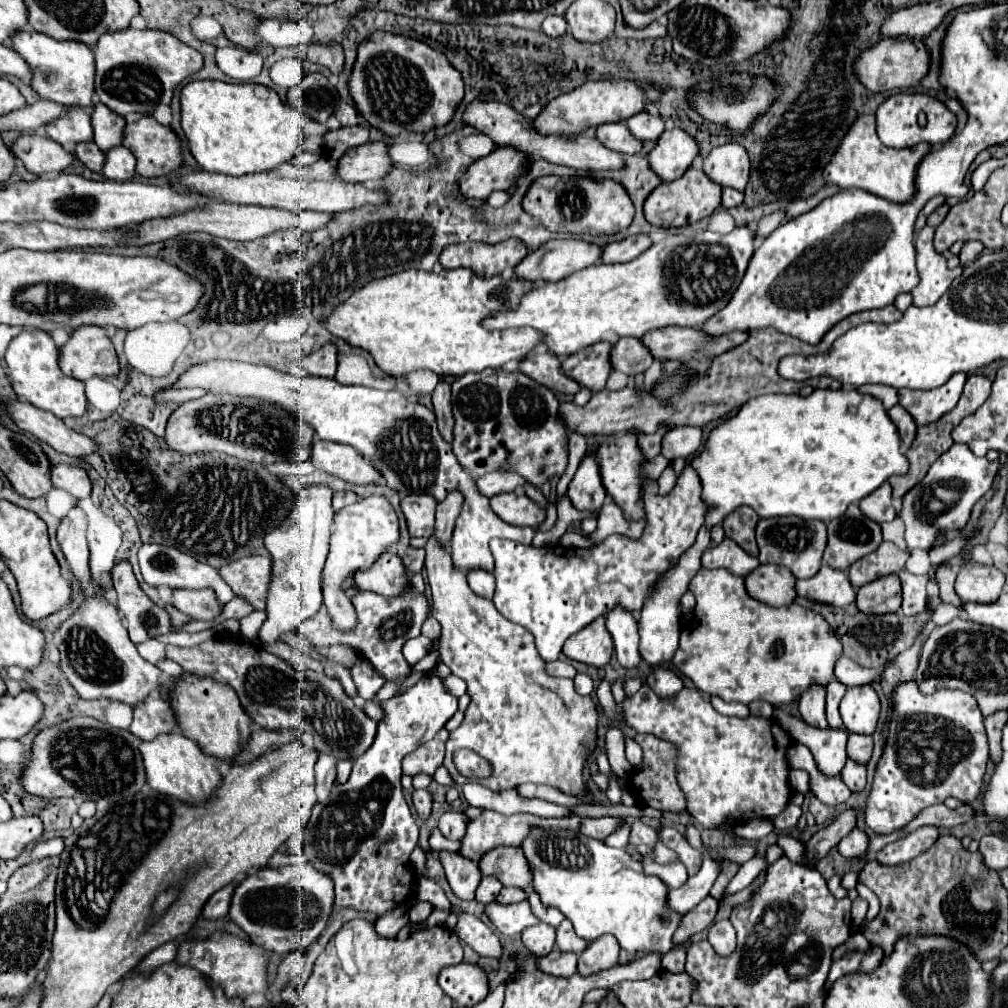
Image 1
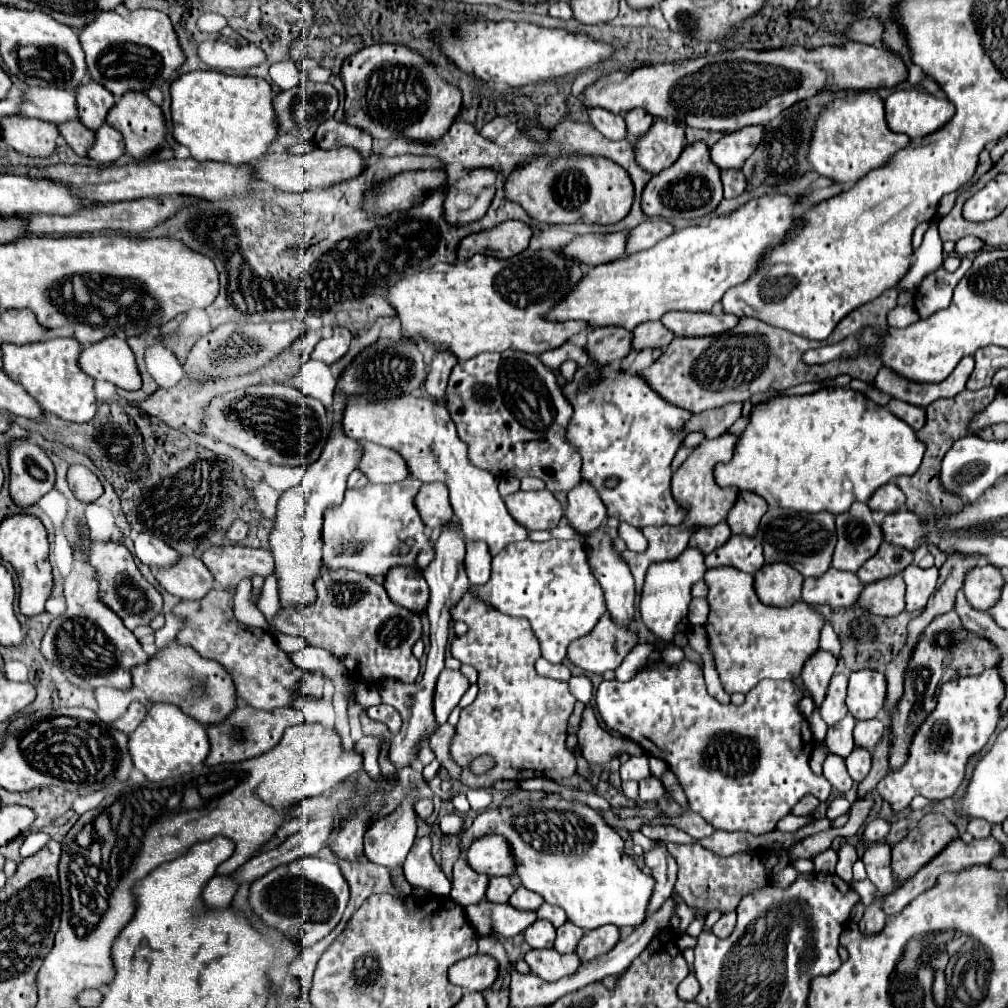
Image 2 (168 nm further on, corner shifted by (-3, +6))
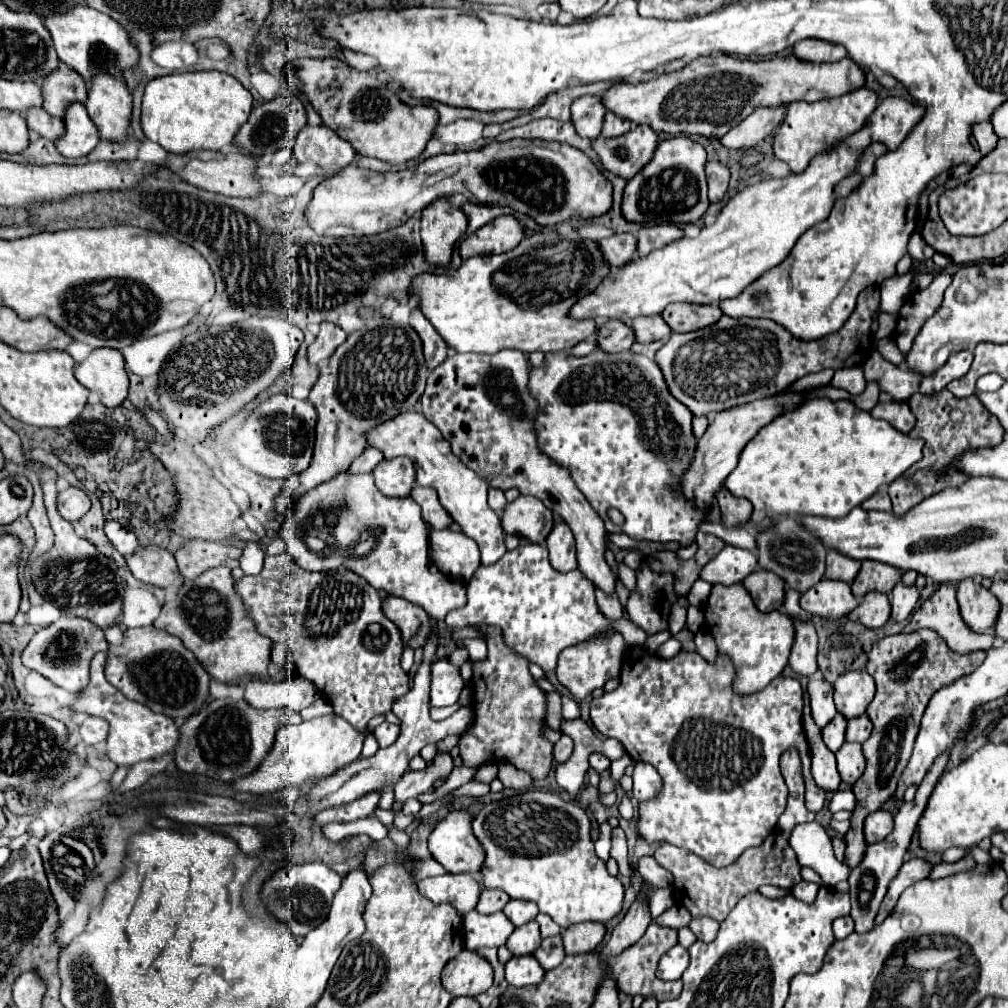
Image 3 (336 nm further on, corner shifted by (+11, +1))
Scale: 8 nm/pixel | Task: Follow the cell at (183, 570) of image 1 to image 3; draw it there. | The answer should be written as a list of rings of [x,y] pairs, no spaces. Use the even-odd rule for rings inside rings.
[[[105,521],[105,535],[121,555],[129,555],[139,549],[137,537],[131,531],[123,529],[117,521]]]

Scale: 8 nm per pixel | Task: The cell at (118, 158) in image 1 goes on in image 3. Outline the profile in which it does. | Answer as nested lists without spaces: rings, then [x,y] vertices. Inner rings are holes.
[[[71,103],[65,109],[65,133],[55,141],[57,151],[63,157],[83,157],[95,149],[99,143],[99,133],[89,119],[83,103]]]

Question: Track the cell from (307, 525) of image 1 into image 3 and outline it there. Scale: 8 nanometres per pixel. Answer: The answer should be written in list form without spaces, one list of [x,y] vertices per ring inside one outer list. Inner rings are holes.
[[[361,307],[357,315],[365,319],[365,325],[337,347],[311,389],[309,401],[317,409],[315,453],[311,465],[299,475],[301,485],[293,499],[333,479],[339,471],[347,471],[353,459],[367,449],[367,431],[409,411],[425,389],[429,369],[415,329],[409,325],[393,325],[393,321],[381,317],[375,307]]]

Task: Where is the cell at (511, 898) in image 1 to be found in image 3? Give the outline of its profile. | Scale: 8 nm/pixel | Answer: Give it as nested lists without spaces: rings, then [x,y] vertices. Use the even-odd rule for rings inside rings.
[[[511,899],[511,901],[505,905],[503,913],[509,917],[509,921],[511,921],[515,927],[521,927],[521,925],[525,925],[527,921],[535,919],[537,913],[539,913],[539,909],[537,909],[537,905],[531,903],[531,901]]]

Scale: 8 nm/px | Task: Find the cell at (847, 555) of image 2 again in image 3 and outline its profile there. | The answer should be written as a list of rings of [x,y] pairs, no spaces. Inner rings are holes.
[[[827,553],[827,573],[829,579],[839,579],[851,583],[861,569],[861,561],[849,561],[849,557],[841,557],[841,553]]]

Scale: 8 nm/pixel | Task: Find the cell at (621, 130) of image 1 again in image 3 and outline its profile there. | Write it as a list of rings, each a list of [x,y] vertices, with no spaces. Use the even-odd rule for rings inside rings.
[[[583,95],[571,105],[571,119],[581,137],[593,139],[601,133],[603,117],[607,109],[599,95]]]

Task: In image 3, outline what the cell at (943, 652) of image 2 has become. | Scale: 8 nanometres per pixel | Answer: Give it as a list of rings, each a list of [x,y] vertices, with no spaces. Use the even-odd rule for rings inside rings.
[[[919,629],[911,635],[893,635],[877,641],[869,651],[867,673],[877,683],[877,693],[871,705],[867,707],[867,715],[873,721],[873,733],[863,743],[863,753],[867,757],[867,769],[863,777],[853,785],[853,793],[857,797],[857,809],[851,817],[851,829],[847,831],[847,851],[845,851],[845,865],[855,869],[865,855],[867,843],[863,835],[863,821],[865,817],[881,809],[881,805],[893,797],[897,789],[897,781],[909,761],[911,747],[915,735],[919,731],[919,723],[923,711],[933,697],[935,691],[947,687],[949,683],[957,681],[963,675],[973,673],[985,659],[985,651],[973,651],[967,655],[959,655],[951,651],[943,637],[939,637],[933,629]]]

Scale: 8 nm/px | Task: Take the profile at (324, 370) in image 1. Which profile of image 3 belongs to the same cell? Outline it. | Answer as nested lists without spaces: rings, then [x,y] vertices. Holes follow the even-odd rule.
[[[323,321],[317,339],[315,339],[315,341],[309,345],[309,349],[307,349],[309,363],[317,365],[319,361],[329,359],[329,357],[335,353],[335,349],[337,349],[345,339],[347,339],[347,335],[345,335],[345,331],[343,331],[339,325],[329,323],[329,321]]]

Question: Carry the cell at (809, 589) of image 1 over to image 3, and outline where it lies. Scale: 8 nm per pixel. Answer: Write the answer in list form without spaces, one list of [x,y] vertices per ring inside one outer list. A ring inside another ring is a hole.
[[[821,579],[813,589],[801,595],[801,607],[819,617],[839,619],[849,615],[857,607],[857,599],[845,581]]]

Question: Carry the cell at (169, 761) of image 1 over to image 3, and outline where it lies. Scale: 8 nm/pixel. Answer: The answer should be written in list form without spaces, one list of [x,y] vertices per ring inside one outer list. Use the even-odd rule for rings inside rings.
[[[97,653],[91,661],[91,679],[89,685],[77,695],[77,699],[69,705],[73,713],[93,715],[101,717],[109,723],[109,735],[107,735],[107,757],[123,767],[131,767],[145,759],[155,759],[163,753],[171,753],[177,747],[179,741],[179,729],[175,727],[173,719],[165,717],[163,713],[153,713],[147,705],[141,705],[137,701],[129,701],[121,695],[117,687],[113,687],[105,675],[105,653]]]

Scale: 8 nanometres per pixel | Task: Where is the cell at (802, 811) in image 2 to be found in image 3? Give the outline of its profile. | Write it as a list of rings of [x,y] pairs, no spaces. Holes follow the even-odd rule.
[[[787,749],[781,755],[781,773],[785,777],[785,783],[789,787],[789,801],[787,801],[787,809],[781,815],[781,821],[777,823],[775,833],[771,833],[761,847],[757,849],[749,849],[741,855],[741,859],[737,859],[737,865],[729,865],[729,867],[713,867],[709,865],[705,859],[697,857],[695,853],[689,853],[687,849],[679,849],[675,845],[661,845],[655,851],[655,861],[665,867],[667,871],[673,873],[675,877],[675,899],[681,901],[681,905],[693,915],[693,917],[713,917],[715,921],[725,921],[727,915],[731,913],[731,909],[737,905],[737,901],[741,897],[745,897],[747,893],[757,891],[761,885],[775,885],[781,889],[793,889],[799,881],[801,881],[801,867],[797,863],[795,851],[789,845],[789,835],[793,831],[793,827],[797,823],[805,823],[805,821],[813,821],[815,813],[811,813],[805,807],[805,781],[803,781],[803,773],[801,773],[801,757],[797,753],[797,749]]]

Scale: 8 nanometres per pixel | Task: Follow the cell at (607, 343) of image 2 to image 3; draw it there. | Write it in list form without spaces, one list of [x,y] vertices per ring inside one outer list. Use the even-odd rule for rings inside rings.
[[[609,319],[599,327],[597,343],[601,349],[607,349],[609,353],[629,351],[631,345],[635,343],[635,331],[631,329],[631,325],[619,319]]]

